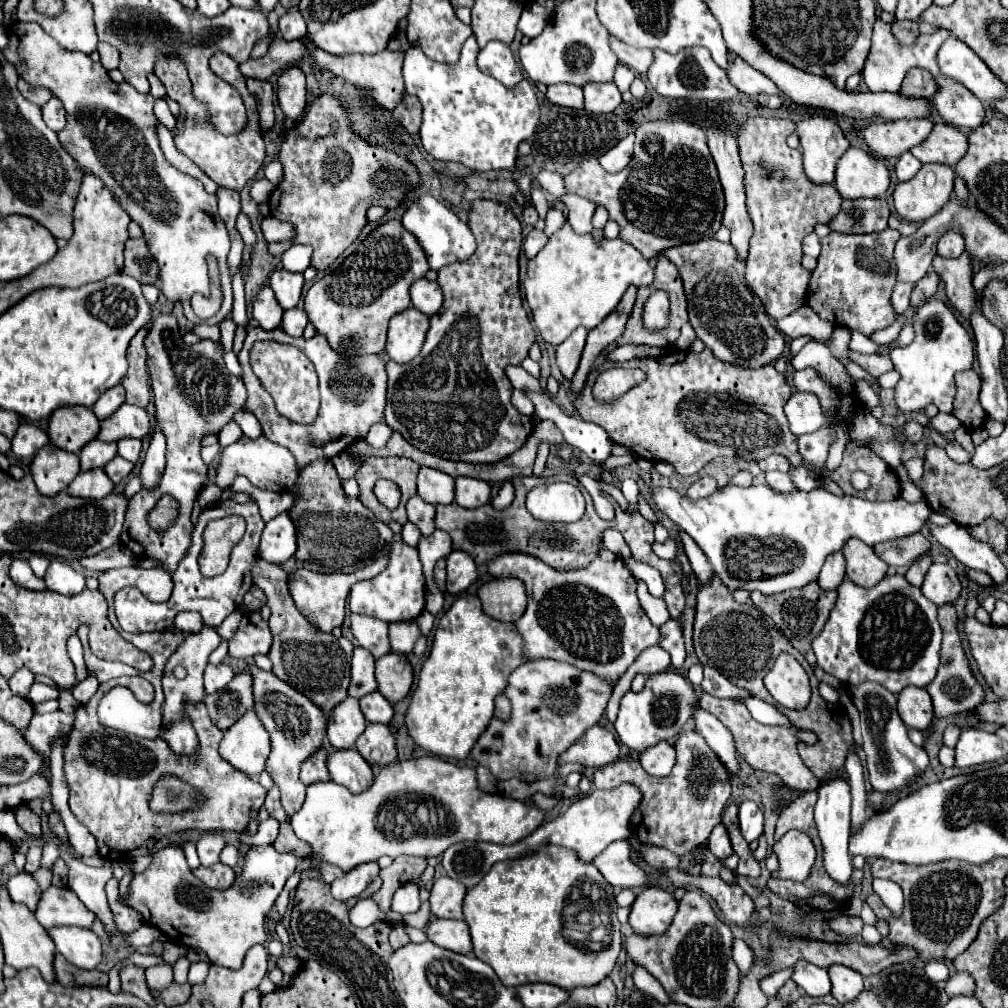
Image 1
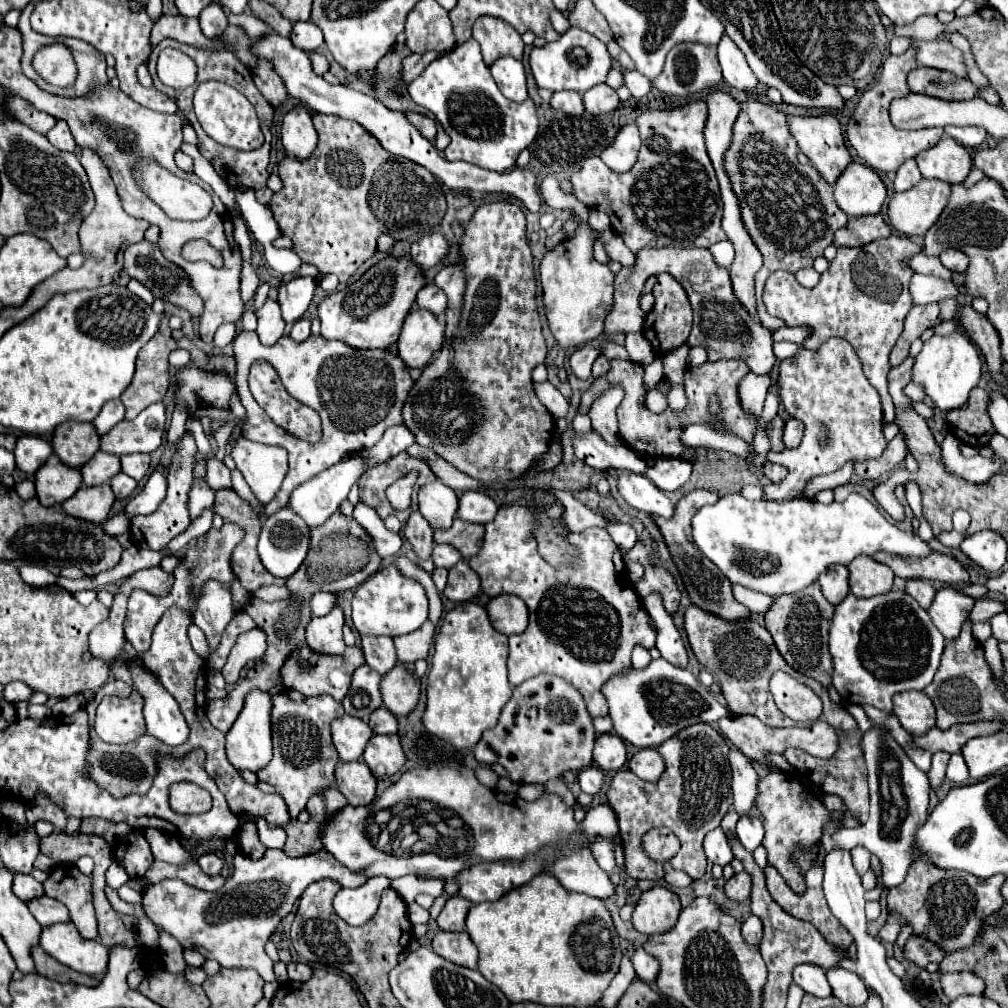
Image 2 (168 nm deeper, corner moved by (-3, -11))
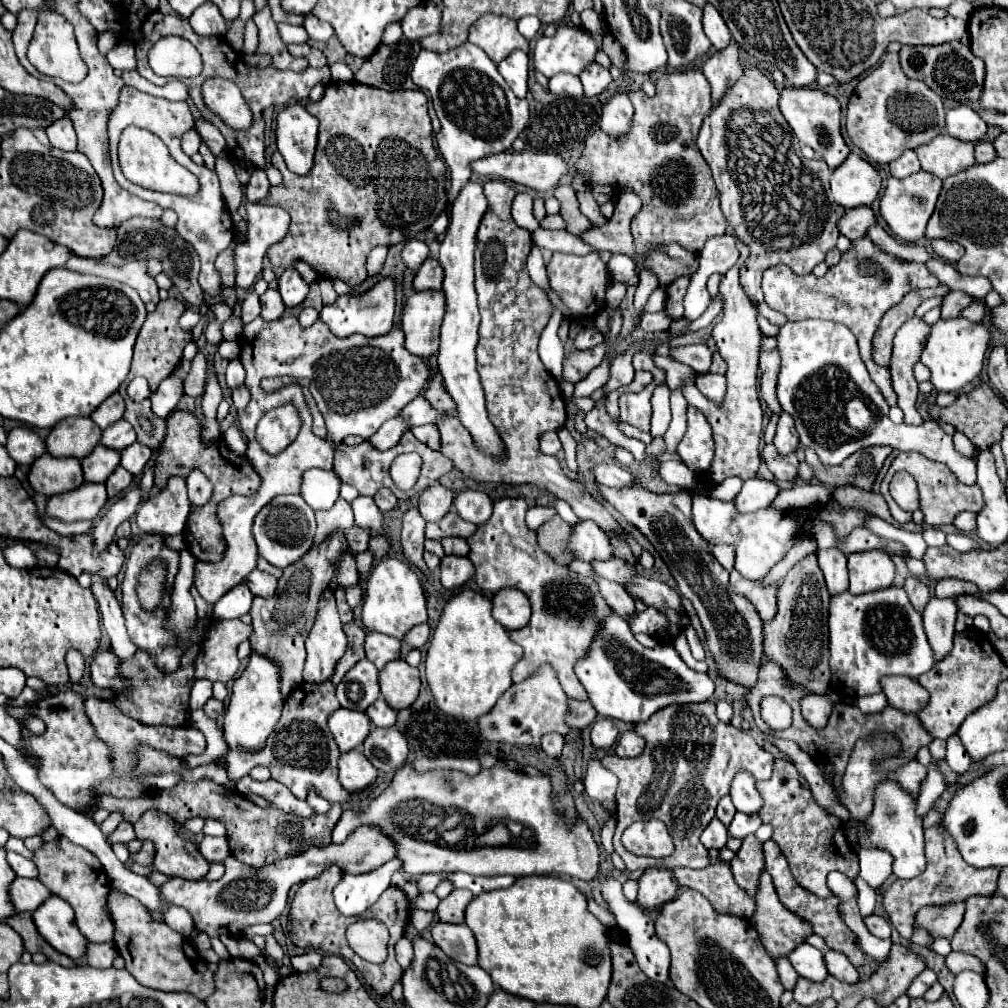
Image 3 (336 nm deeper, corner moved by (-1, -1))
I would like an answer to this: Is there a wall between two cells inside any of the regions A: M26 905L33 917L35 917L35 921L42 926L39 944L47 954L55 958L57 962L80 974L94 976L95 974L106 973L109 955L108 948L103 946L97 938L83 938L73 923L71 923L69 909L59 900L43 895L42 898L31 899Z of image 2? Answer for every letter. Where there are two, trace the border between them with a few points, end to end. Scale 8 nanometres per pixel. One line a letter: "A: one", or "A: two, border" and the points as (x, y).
A: two, border (70, 922), (53, 923), (42, 928)

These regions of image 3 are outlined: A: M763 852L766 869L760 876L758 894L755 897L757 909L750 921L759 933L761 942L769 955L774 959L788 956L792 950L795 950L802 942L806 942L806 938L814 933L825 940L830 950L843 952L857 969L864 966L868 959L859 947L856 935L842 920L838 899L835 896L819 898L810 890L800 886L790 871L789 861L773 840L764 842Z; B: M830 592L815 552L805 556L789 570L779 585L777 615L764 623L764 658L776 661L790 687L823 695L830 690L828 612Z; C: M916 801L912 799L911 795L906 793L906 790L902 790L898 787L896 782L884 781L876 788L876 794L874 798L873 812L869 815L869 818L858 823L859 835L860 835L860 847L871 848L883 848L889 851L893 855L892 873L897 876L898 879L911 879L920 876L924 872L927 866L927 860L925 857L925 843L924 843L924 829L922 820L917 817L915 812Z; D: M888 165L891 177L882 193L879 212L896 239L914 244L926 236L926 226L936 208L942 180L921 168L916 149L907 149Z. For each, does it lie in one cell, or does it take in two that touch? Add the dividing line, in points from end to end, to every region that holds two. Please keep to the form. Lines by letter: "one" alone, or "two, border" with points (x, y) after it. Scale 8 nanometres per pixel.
A: two, border (765, 869), (772, 879), (780, 903), (807, 922), (812, 932)
B: one
C: one
D: two, border (922, 169), (902, 178), (891, 177)

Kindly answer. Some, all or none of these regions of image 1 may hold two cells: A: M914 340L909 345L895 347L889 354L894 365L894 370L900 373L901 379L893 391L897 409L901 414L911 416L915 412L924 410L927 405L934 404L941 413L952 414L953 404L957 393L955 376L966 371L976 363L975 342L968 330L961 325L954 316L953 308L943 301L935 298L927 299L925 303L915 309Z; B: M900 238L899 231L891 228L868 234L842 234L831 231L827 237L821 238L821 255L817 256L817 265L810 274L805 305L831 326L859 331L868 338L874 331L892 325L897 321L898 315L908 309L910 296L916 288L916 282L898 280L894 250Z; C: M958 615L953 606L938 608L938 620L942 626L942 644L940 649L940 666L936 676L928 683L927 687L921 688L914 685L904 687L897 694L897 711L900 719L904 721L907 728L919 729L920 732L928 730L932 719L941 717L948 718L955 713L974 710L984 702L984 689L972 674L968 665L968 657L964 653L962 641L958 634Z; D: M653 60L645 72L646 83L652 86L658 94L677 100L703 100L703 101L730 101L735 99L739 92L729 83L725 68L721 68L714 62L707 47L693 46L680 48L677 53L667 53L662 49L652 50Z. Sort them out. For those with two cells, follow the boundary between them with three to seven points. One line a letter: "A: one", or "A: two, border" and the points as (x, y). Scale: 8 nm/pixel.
A: one
B: two, border (898, 280), (892, 288), (890, 299), (891, 305), (899, 313)
C: two, border (925, 687), (931, 699), (934, 716)
D: one

